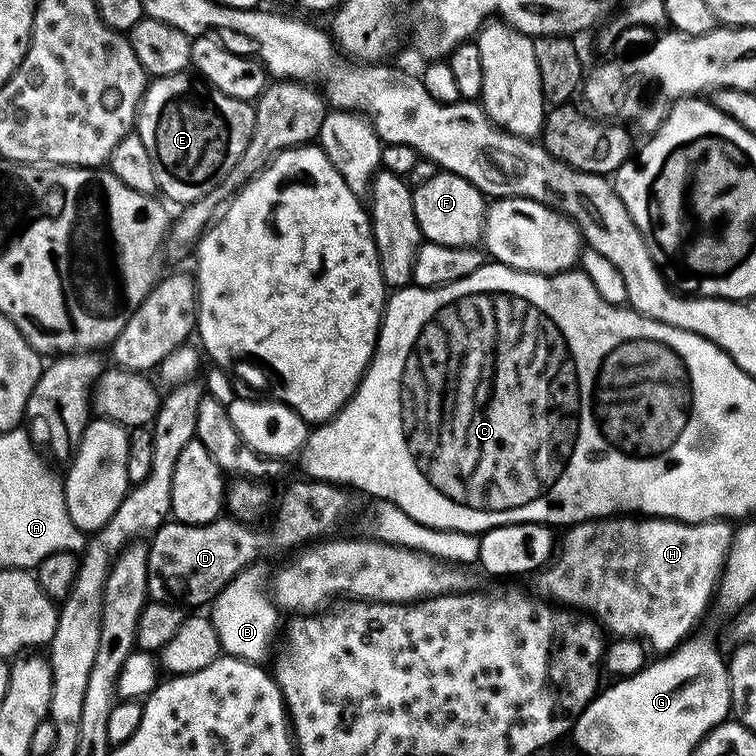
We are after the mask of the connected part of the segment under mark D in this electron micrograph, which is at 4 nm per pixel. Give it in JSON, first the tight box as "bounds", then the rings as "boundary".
{"bounds":[148,478,353,610],"boundary":[[[299,478],[299,479],[300,480],[294,481],[293,484],[290,485],[289,488],[286,489],[285,492],[281,494],[280,505],[278,505],[277,508],[276,508],[276,517],[273,518],[272,525],[270,525],[269,528],[256,528],[256,527],[260,527],[260,526],[253,526],[251,523],[248,523],[248,522],[245,522],[245,521],[242,521],[242,520],[237,520],[237,519],[233,518],[231,515],[228,515],[228,514],[221,515],[219,520],[211,520],[210,522],[206,522],[205,524],[183,524],[183,522],[181,522],[181,520],[173,520],[173,519],[169,519],[167,522],[161,524],[160,527],[157,528],[156,531],[152,533],[152,535],[150,537],[150,543],[148,544],[148,594],[149,594],[149,597],[151,597],[151,599],[153,601],[155,601],[155,603],[158,603],[158,604],[175,604],[177,606],[183,606],[185,609],[188,609],[188,610],[203,609],[203,608],[200,608],[200,607],[203,606],[203,604],[204,604],[204,607],[211,605],[212,601],[216,599],[216,595],[218,595],[218,593],[221,590],[223,590],[223,588],[225,588],[230,583],[230,581],[232,581],[232,579],[234,579],[234,577],[236,575],[238,575],[241,571],[243,571],[249,565],[255,565],[257,562],[263,561],[264,560],[264,559],[262,559],[263,556],[272,556],[272,555],[275,554],[275,552],[288,552],[288,551],[291,550],[291,548],[296,548],[296,547],[297,547],[296,549],[299,549],[301,546],[307,545],[309,542],[317,541],[319,538],[324,538],[324,537],[327,537],[329,534],[332,534],[332,533],[327,534],[327,532],[334,531],[335,528],[338,527],[339,524],[342,523],[343,520],[347,518],[348,511],[350,511],[351,508],[352,508],[353,493],[351,491],[349,491],[349,489],[347,487],[341,486],[339,484],[328,484],[324,480],[314,480],[314,479],[311,479],[311,478]]]}

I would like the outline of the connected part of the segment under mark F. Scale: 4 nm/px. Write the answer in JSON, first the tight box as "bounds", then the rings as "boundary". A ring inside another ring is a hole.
{"bounds":[412,170,486,248],"boundary":[[[437,170],[429,181],[412,188],[414,215],[423,239],[429,244],[471,248],[481,243],[484,234],[486,197],[466,178]]]}

